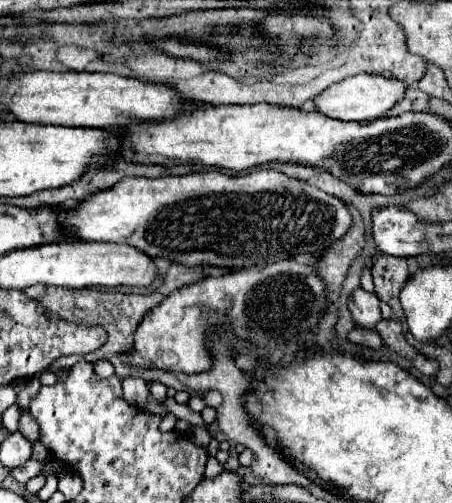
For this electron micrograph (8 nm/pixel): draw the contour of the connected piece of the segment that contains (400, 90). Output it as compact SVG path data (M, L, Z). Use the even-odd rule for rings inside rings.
M356 75L348 77L342 83L336 83L322 91L316 97L316 107L320 113L340 119L340 121L372 121L382 117L386 111L390 111L396 103L400 103L406 97L408 85L404 81L396 81L396 77L384 77L384 75Z

